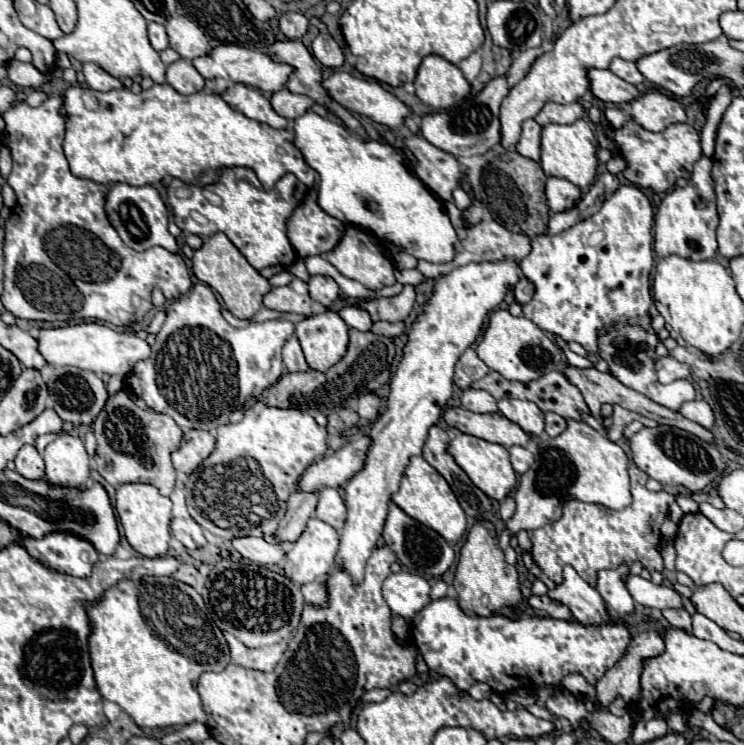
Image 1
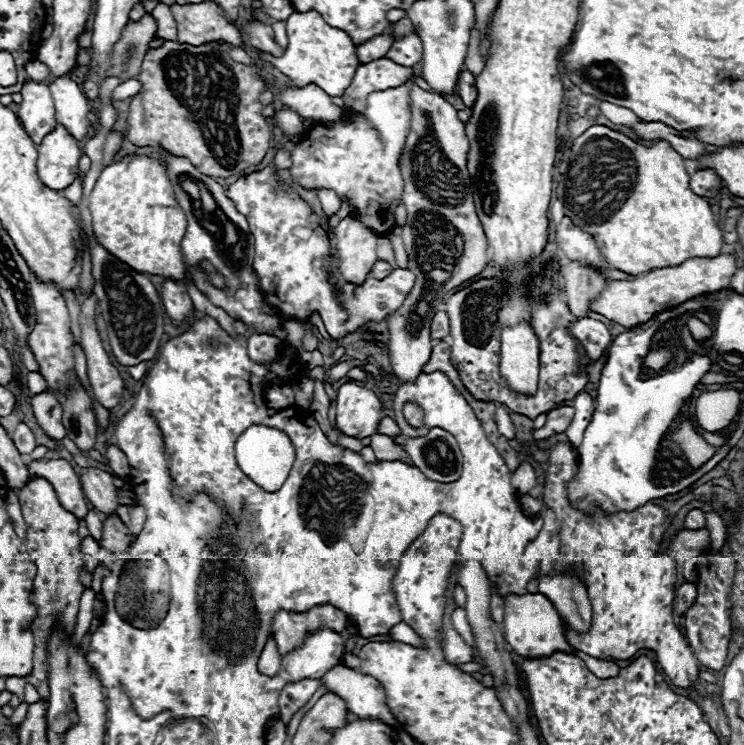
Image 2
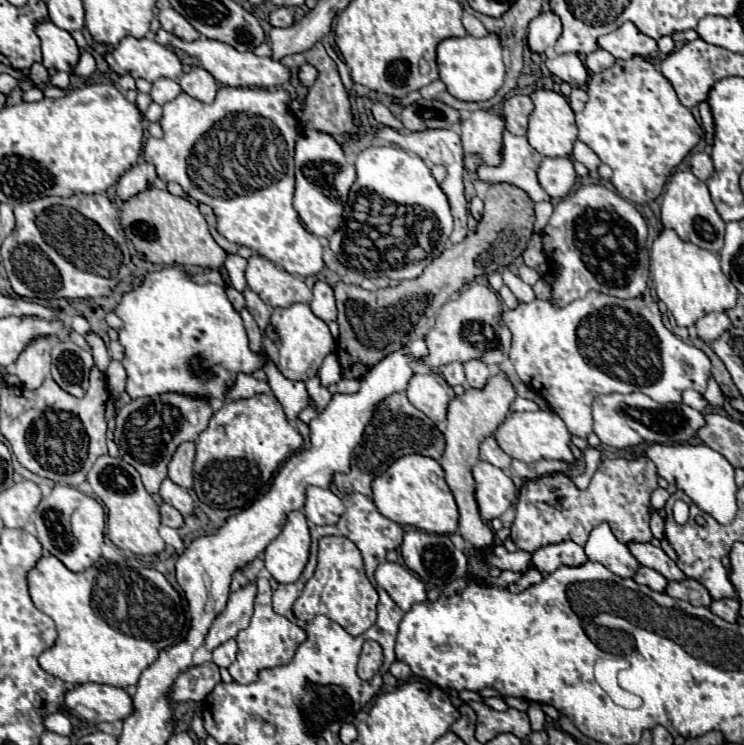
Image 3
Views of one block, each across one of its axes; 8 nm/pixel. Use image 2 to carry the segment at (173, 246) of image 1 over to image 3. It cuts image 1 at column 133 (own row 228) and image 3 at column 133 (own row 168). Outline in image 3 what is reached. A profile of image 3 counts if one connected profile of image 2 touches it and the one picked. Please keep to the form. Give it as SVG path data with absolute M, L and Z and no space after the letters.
M140 162L120 176L118 186L116 186L116 198L126 202L132 196L136 196L138 192L144 192L146 188L150 188L154 184L154 180L156 180L154 166L148 162Z

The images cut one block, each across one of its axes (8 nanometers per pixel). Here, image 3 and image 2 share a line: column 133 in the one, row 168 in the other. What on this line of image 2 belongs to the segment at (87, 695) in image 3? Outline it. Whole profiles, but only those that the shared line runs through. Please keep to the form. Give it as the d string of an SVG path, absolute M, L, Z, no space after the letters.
M712 168L696 170L690 176L690 188L692 188L694 194L700 194L700 196L710 196L708 188L714 188L718 184L720 184L720 178L718 178L718 174Z

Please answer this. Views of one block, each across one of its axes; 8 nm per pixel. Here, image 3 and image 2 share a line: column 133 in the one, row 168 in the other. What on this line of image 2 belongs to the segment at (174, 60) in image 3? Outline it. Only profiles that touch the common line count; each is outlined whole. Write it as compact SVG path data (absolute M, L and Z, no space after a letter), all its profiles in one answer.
M56 124L38 144L36 170L40 182L52 190L68 188L76 178L80 156L78 140L74 140L62 124Z

